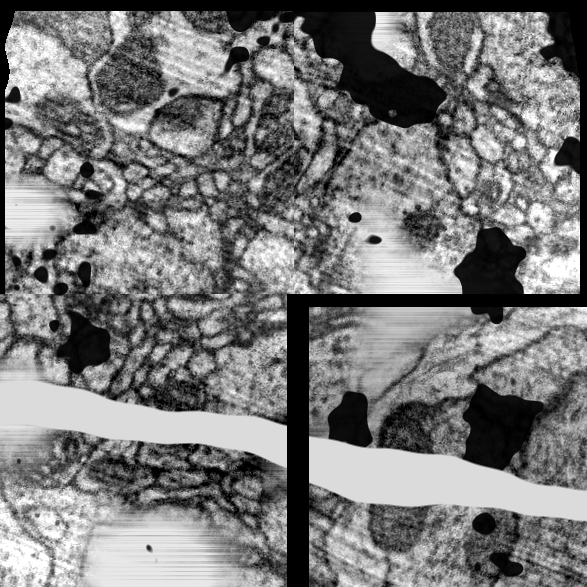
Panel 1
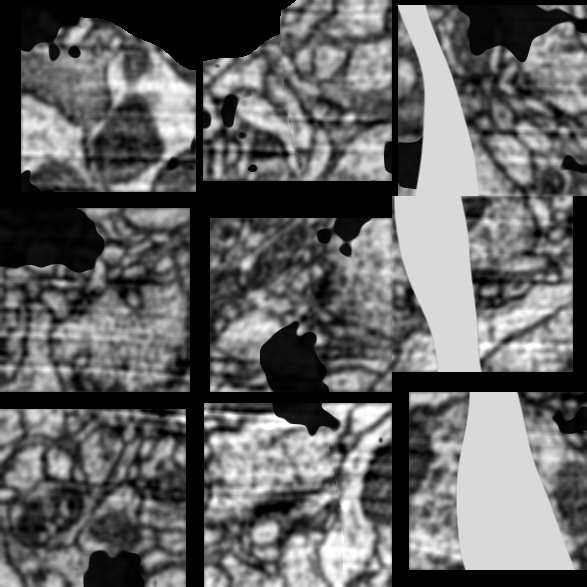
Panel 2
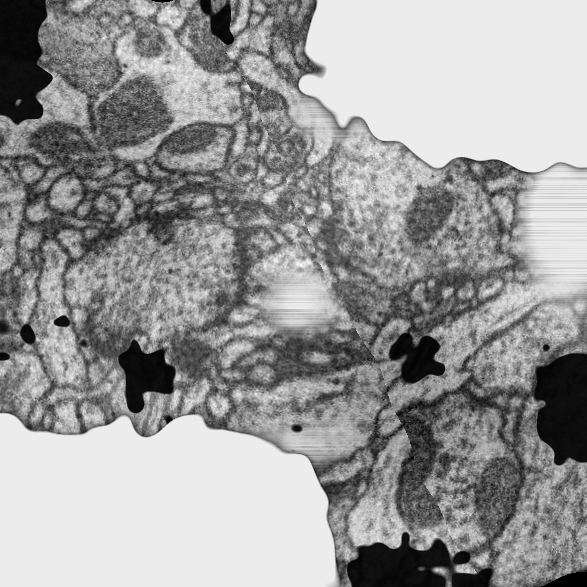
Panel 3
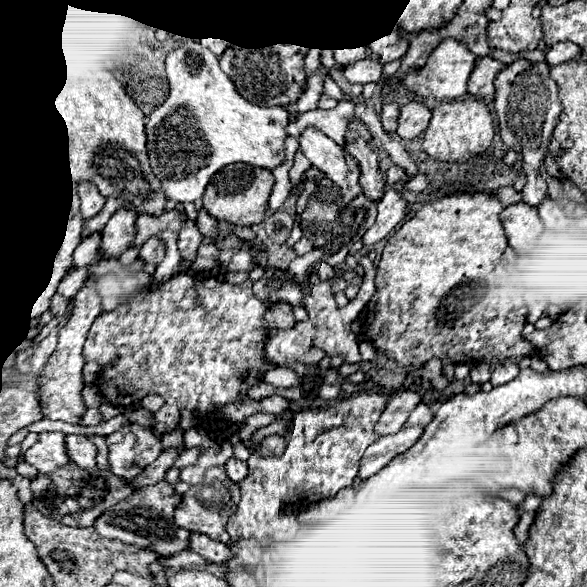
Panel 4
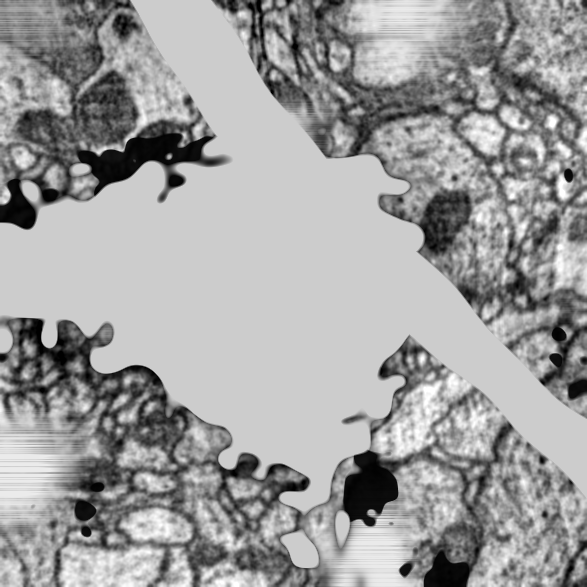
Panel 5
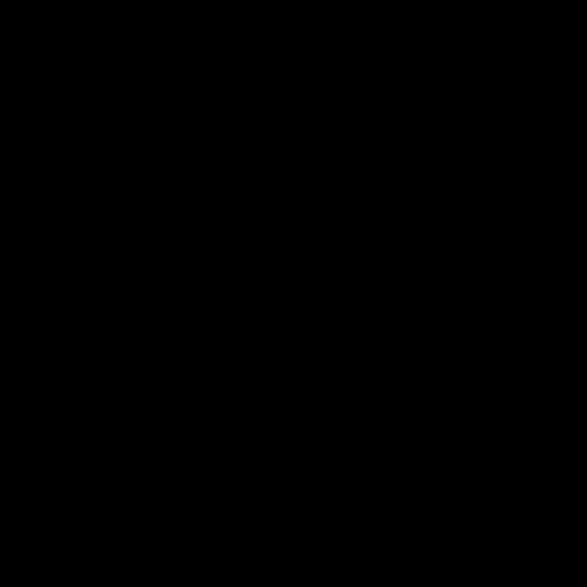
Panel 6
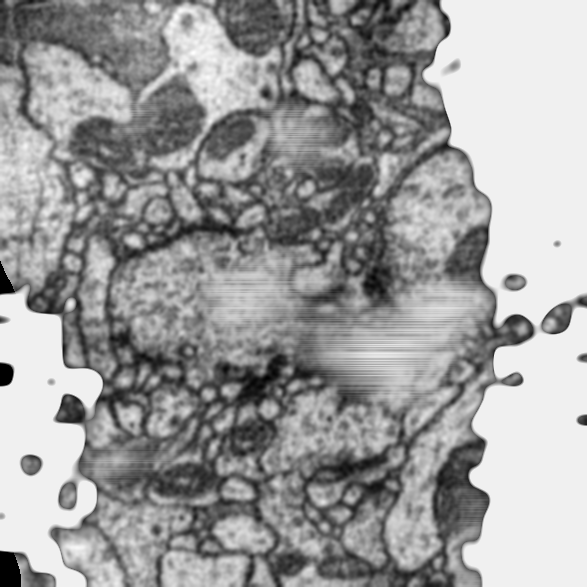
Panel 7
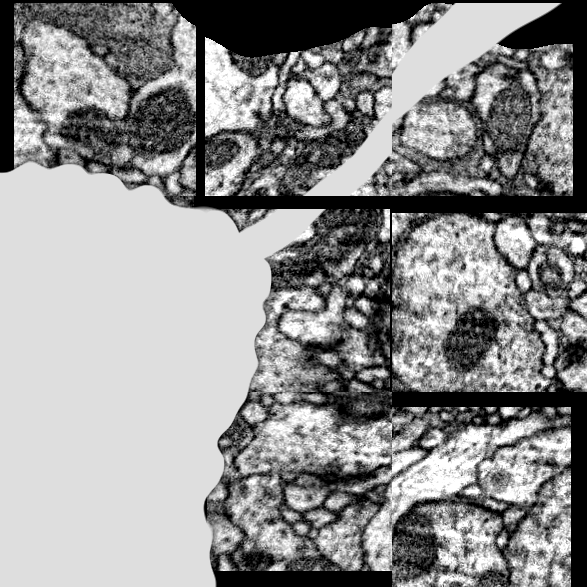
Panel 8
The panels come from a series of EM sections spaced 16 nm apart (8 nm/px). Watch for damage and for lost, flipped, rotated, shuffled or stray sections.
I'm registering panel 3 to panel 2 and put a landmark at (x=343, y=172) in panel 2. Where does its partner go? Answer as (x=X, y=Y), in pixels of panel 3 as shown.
(x=350, y=153)

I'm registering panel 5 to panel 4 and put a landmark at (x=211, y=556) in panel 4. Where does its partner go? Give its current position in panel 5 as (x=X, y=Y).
(x=160, y=489)

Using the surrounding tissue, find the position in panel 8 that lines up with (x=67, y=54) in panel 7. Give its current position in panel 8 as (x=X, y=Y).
(x=70, y=40)

